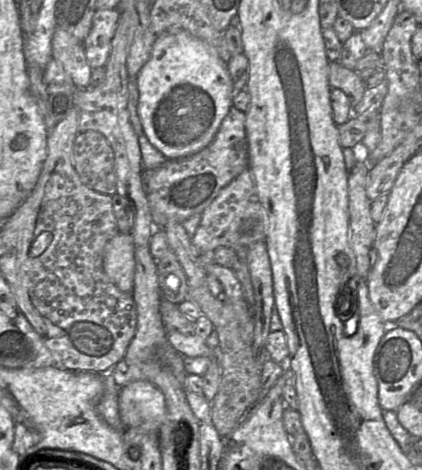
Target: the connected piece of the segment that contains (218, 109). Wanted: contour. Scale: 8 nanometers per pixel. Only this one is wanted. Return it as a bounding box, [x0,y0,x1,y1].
[137,30,233,160]

